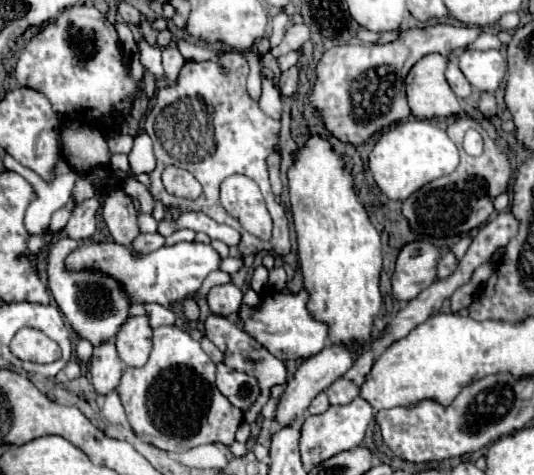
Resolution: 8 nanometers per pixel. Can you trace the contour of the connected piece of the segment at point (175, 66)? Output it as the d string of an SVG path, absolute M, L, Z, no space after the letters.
M170 45L170 47L164 47L164 49L162 49L162 67L164 67L166 79L168 79L170 83L176 81L178 71L182 69L184 63L186 63L186 59L180 55L180 51L178 51L176 45Z

